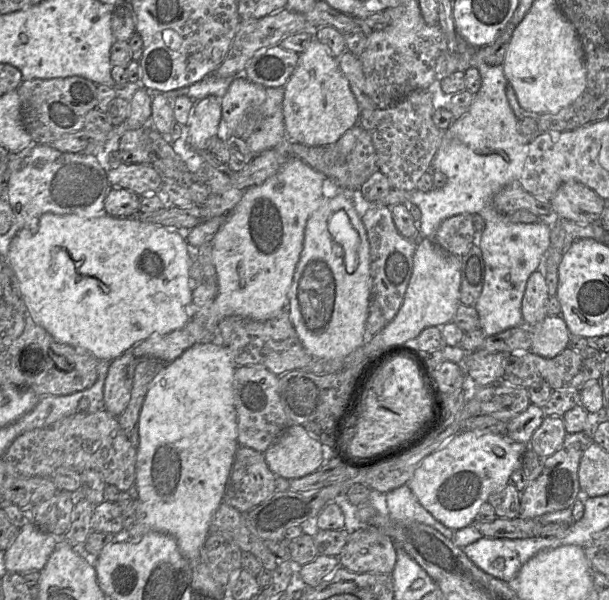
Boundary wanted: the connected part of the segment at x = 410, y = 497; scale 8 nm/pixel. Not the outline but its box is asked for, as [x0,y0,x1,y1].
[384,484,454,542]

